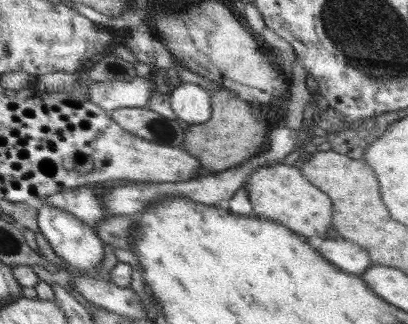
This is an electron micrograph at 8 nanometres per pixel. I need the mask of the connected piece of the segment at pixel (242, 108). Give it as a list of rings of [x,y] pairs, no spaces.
[[[217,88],[211,93],[211,118],[201,124],[189,125],[182,147],[201,161],[202,168],[224,171],[237,168],[262,152],[267,136],[267,123],[260,119],[247,101],[229,89]]]

